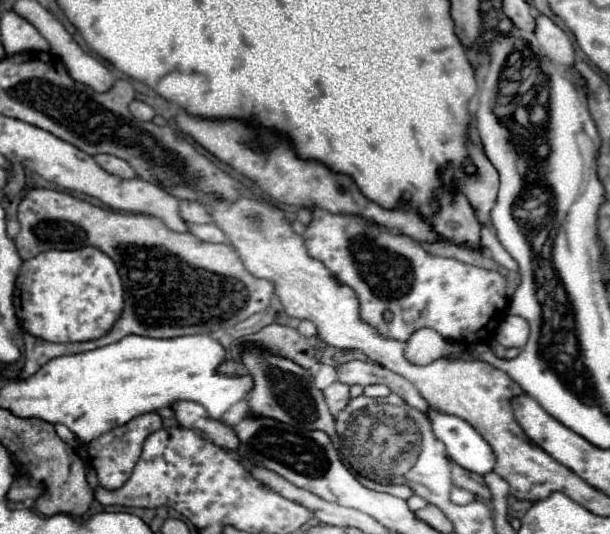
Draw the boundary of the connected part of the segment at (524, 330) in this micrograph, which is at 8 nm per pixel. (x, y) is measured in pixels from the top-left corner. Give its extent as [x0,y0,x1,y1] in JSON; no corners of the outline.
[497,314,529,348]

